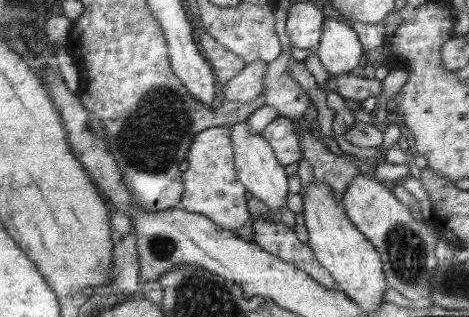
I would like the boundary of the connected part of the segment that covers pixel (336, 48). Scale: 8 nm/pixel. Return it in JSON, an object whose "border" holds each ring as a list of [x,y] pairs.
{"border":[[[340,18],[325,19],[321,46],[315,50],[329,77],[351,74],[361,56],[357,35]]]}

